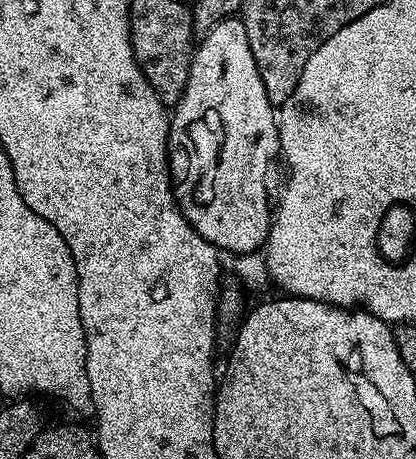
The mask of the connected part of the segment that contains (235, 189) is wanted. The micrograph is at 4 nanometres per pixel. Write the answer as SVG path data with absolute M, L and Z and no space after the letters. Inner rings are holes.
M244 18L219 21L215 29L207 32L196 44L193 60L189 63L185 92L171 111L169 173L177 208L185 220L222 252L233 251L234 256L252 255L260 252L268 240L271 222L269 187L265 183L249 183L267 178L273 158L278 158L281 138L277 132L277 121L275 104L267 97L263 77L259 77L255 57L251 57ZM251 191L259 193L249 199Z

